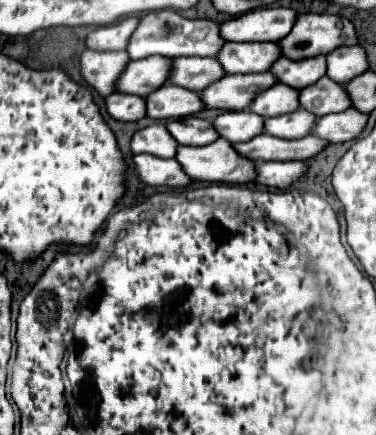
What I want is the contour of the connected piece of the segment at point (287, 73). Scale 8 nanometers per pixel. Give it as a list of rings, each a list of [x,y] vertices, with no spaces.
[[[323,55],[311,57],[307,61],[287,61],[287,57],[281,57],[271,71],[275,77],[295,89],[303,89],[315,81],[319,81],[327,71],[327,61]]]

